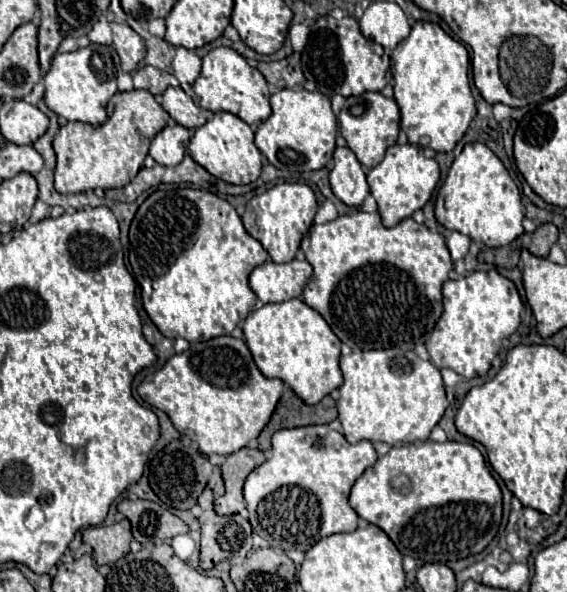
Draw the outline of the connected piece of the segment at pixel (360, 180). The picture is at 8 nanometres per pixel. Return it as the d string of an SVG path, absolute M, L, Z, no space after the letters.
M337 148L331 170L333 194L347 206L361 206L369 194L365 172L349 148Z

